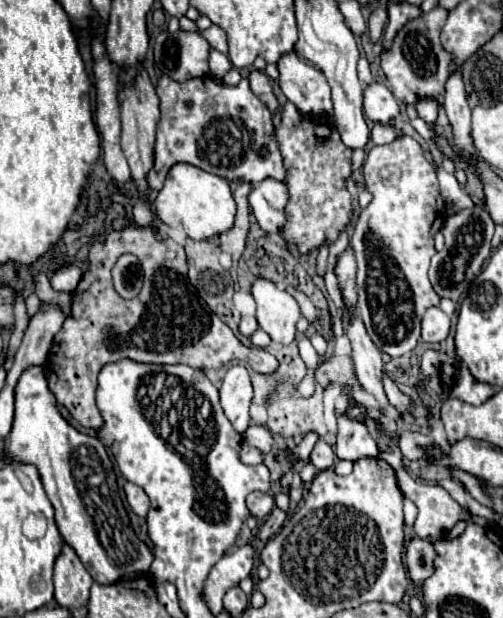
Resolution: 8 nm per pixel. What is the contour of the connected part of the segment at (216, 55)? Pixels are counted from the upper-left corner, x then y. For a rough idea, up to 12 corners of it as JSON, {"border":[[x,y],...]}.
{"border":[[211,49],[209,73],[223,79],[231,71],[227,55]]}

